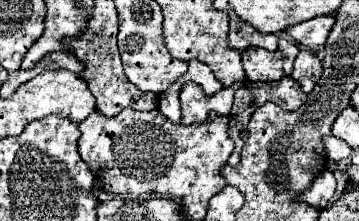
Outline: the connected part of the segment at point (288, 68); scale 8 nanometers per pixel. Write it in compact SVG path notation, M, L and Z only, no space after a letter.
M281 37L281 39L279 39L279 51L283 53L283 71L285 71L285 75L289 77L291 71L293 71L293 61L295 61L295 57L297 57L297 53L299 53L299 47L297 47L293 41Z

